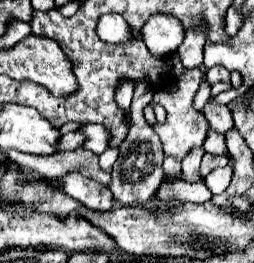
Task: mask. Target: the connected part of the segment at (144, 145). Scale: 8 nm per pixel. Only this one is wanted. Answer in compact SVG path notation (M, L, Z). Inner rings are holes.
M135 84L135 96L131 102L131 128L129 132L137 132L137 134L127 134L127 138L121 142L121 154L117 158L117 162L113 164L111 170L111 182L109 188L115 196L117 202L121 202L121 206L141 206L145 202L151 200L153 192L157 192L161 180L163 180L163 148L159 142L159 136L153 132L153 128L145 122L143 118L143 106L149 104L153 100L153 88L145 88L145 84Z

